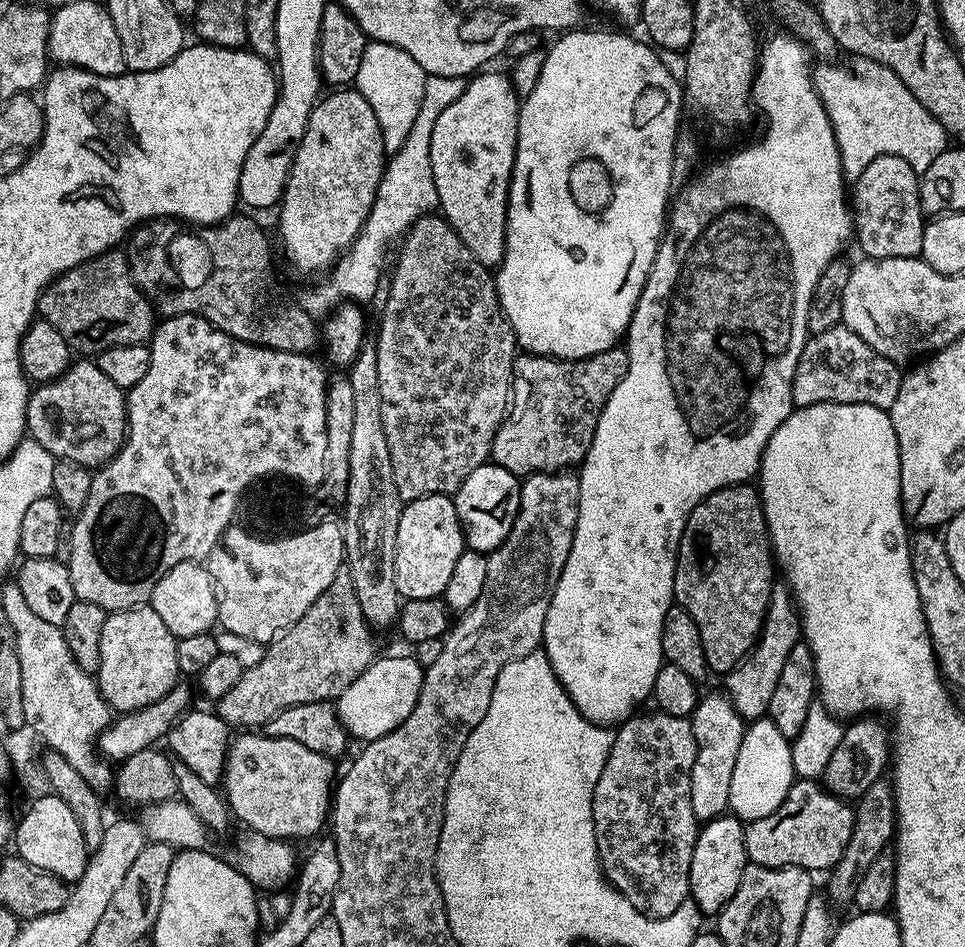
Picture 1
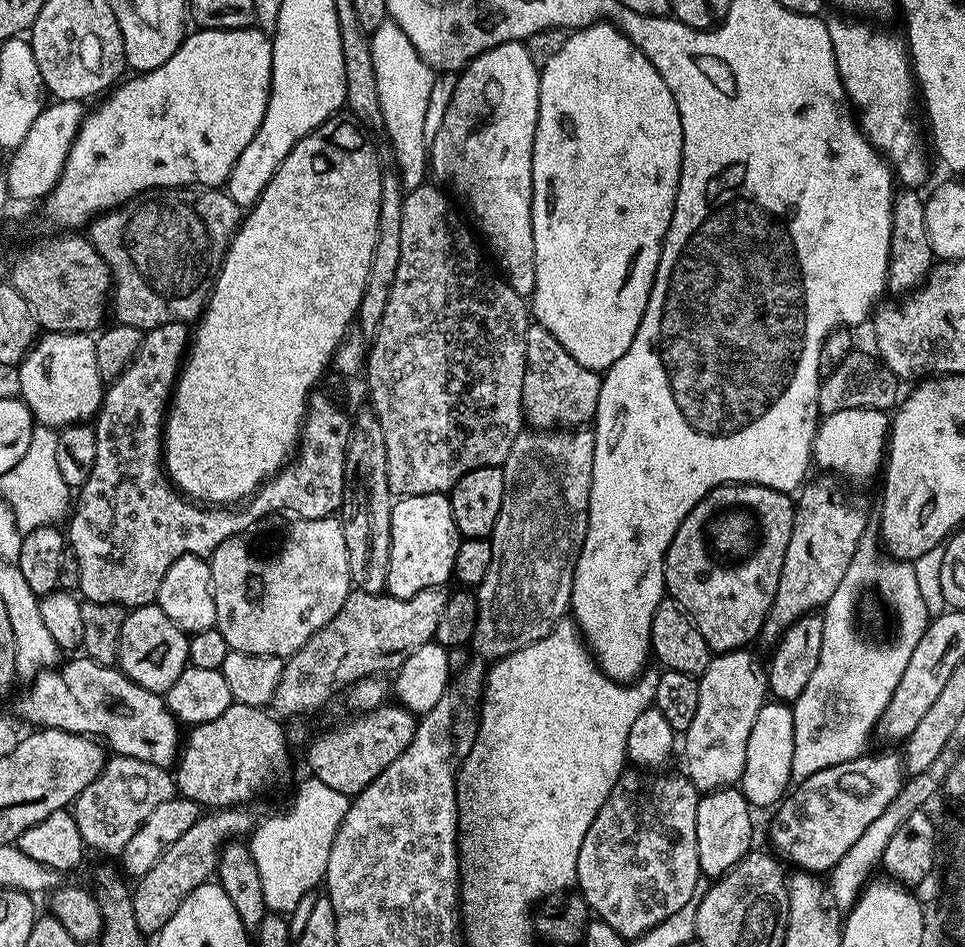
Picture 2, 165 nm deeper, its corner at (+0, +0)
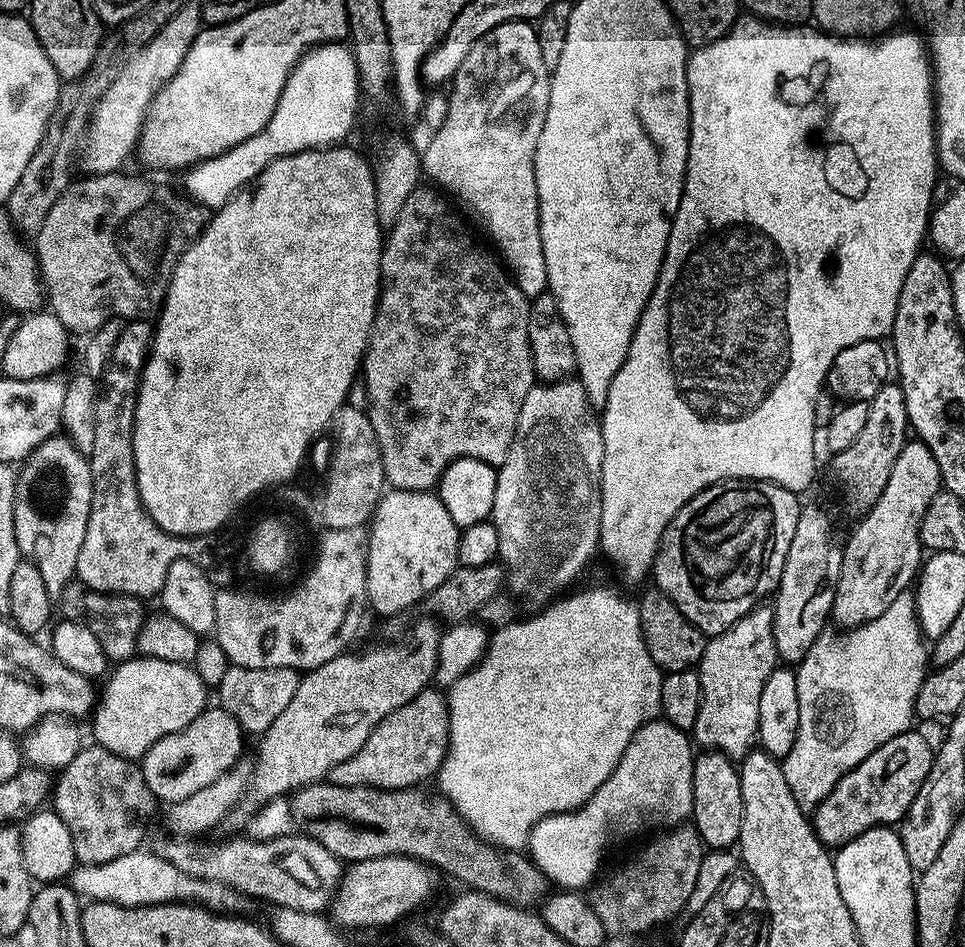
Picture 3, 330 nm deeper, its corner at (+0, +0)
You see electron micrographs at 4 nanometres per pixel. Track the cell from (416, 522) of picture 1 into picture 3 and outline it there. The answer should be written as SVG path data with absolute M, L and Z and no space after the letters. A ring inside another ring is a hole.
M399 490L385 491L372 513L370 527L366 536L366 600L380 616L396 616L407 608L412 608L416 603L431 596L432 591L446 578L452 575L458 567L456 551L460 541L461 529L456 527L454 518L440 501L439 495L431 491L426 492L401 492Z

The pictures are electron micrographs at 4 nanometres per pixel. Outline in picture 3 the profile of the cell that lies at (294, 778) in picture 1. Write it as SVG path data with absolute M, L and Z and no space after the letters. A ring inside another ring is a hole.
M208 706L184 729L166 734L154 742L139 761L140 773L146 778L146 786L150 786L157 801L164 800L165 805L177 804L182 802L182 798L190 798L190 794L202 790L202 786L210 786L210 782L214 782L223 772L235 766L237 760L245 755L244 739L246 739L244 729L225 708Z

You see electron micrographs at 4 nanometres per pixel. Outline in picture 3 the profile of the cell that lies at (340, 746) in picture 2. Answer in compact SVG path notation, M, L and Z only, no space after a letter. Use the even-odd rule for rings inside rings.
M429 686L424 688L406 706L398 706L362 742L358 754L350 754L346 762L338 762L330 770L326 780L338 786L362 786L363 788L414 788L423 785L439 773L444 755L448 753L448 697L443 691Z

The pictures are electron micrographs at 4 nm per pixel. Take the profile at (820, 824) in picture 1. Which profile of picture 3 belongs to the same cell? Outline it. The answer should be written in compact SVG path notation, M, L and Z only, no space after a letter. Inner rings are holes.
M916 730L902 732L890 738L884 745L878 746L869 757L841 777L833 789L822 798L820 804L817 804L810 816L810 823L816 832L816 837L829 849L839 850L866 830L899 825L906 810L910 810L910 802L914 802L914 794L918 794L926 774L930 774L933 751L933 745L931 743L928 745L927 738Z

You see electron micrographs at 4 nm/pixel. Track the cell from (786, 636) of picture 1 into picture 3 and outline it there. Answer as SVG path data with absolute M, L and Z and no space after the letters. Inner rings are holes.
M884 383L878 394L874 394L874 398L867 401L867 406L866 423L858 430L858 438L854 438L850 446L831 457L832 476L844 491L845 506L856 512L855 514L868 512L874 502L878 502L882 490L886 490L890 470L894 470L894 462L898 462L898 454L902 454L910 439L906 402L899 383Z

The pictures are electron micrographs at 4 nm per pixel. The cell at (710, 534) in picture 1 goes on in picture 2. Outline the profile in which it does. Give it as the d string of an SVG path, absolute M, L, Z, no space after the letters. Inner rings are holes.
M724 484L707 492L686 514L682 526L674 534L664 555L664 587L667 595L675 600L697 630L706 638L713 653L744 650L764 628L774 594L778 590L778 578L782 562L786 558L786 542L790 542L794 500L789 493L779 492L761 484Z

